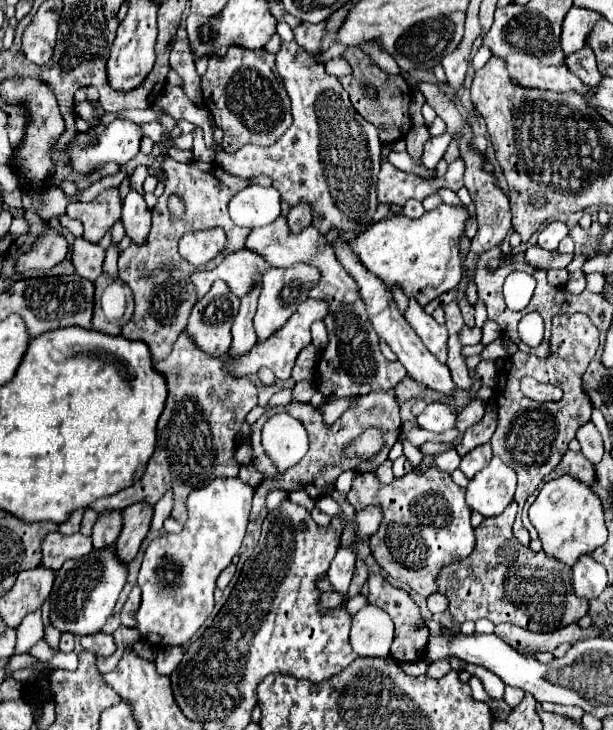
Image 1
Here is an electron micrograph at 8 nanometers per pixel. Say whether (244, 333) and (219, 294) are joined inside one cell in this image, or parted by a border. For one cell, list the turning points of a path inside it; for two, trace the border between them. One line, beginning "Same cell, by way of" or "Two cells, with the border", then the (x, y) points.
Two cells, with the border (227, 354), (232, 344), (232, 325), (236, 313), (238, 313), (239, 311), (240, 299)

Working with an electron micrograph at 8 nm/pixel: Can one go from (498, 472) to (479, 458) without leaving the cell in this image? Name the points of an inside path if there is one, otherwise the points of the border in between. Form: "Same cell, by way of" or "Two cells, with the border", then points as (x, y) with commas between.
Two cells, with the border (470, 481), (476, 475), (478, 475), (478, 473), (483, 468), (486, 468), (489, 465), (489, 462), (492, 460), (492, 457), (494, 455)

